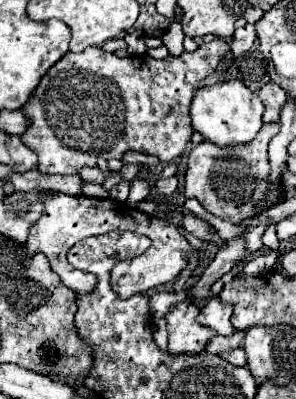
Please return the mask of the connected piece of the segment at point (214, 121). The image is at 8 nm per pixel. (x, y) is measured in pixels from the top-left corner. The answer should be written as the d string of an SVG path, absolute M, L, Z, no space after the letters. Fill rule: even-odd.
M223 81L211 87L203 87L195 93L191 101L191 125L199 131L207 141L223 147L249 143L261 129L263 121L263 103L249 87L241 81Z

